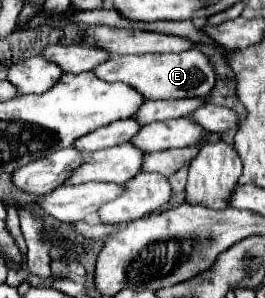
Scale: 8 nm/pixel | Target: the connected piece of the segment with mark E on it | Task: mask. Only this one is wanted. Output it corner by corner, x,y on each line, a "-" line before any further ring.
186,50
178,54
140,54
140,56
114,54
108,62
96,66
94,74
106,82
126,82
128,86
144,94
146,100
208,96
216,84
214,66
210,58
200,50

